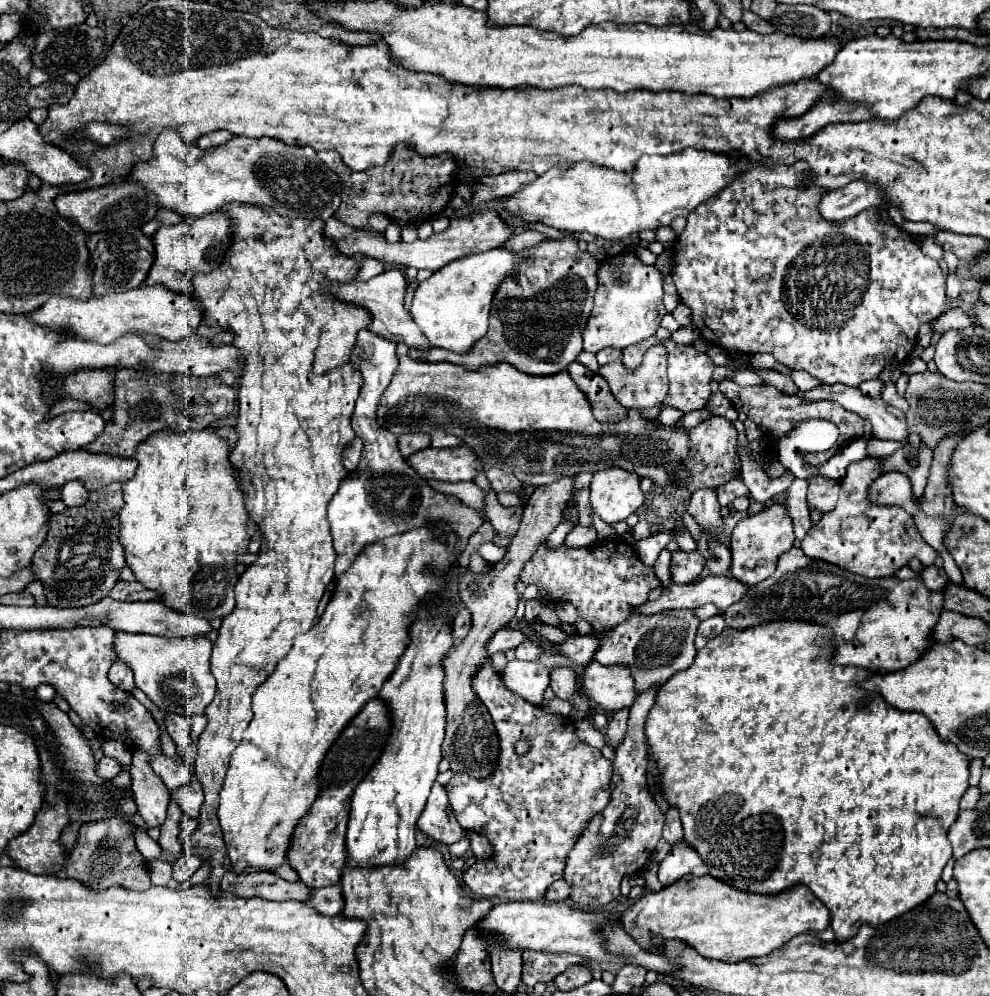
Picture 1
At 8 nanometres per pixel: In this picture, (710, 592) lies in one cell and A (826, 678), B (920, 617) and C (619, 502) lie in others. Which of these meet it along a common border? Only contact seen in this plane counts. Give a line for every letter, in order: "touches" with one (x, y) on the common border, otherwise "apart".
A: apart
B: touches (738, 601)
C: apart

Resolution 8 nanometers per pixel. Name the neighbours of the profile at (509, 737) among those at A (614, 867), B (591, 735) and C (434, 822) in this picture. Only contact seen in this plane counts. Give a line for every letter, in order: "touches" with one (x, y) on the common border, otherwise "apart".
A: touches (589, 821)
B: touches (582, 740)
C: touches (452, 810)

